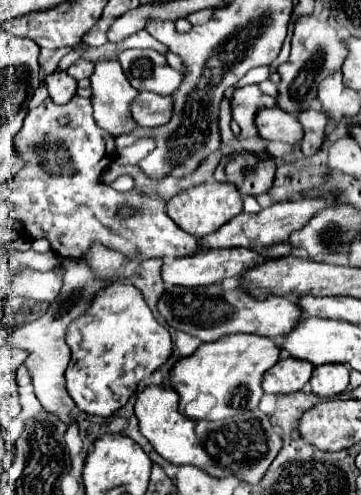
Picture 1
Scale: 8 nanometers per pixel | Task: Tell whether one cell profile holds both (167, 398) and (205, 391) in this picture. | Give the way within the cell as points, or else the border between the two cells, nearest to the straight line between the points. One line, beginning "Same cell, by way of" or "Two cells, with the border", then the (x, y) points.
Two cells, with the border (167, 385), (173, 387), (179, 394), (179, 411), (181, 414), (190, 419), (195, 419), (195, 421), (220, 421), (237, 416), (240, 412), (258, 408)

